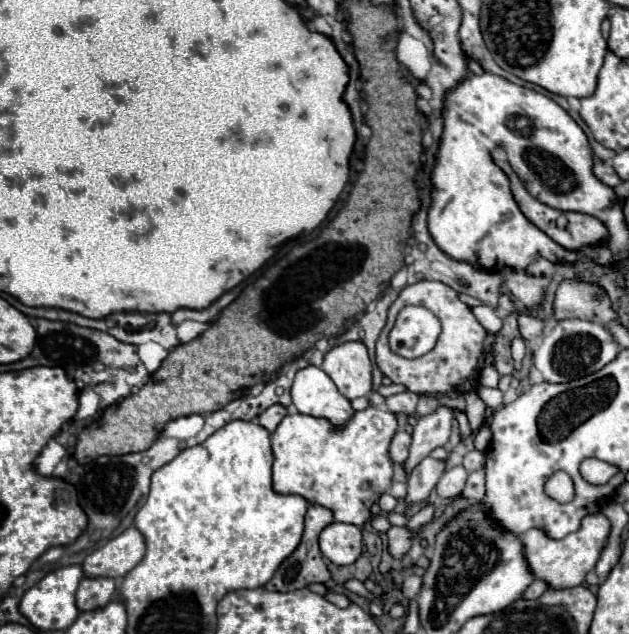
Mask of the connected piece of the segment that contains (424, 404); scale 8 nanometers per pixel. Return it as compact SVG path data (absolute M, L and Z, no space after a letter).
M422 396L419 399L419 402L416 407L415 414L421 417L418 414L430 414L434 412L440 406L440 402L434 398L429 396Z

